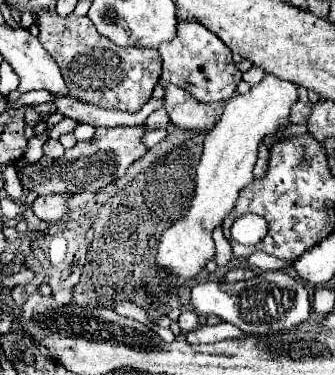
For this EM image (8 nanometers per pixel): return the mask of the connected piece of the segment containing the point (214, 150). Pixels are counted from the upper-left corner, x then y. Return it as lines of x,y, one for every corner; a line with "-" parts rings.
266,73
264,79
256,83
246,95
234,95
226,103
216,127
206,133
204,151
200,163
196,165
196,191
190,209
186,217
162,233
158,243
156,263
164,271
170,271
178,277
176,285
198,275
206,261
214,257
212,229
220,225
230,213
240,189
252,183
252,169
258,159
260,143
264,137
274,135
280,127
284,127
294,103
298,103
298,87

